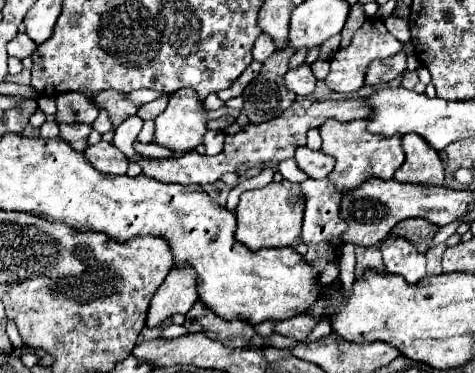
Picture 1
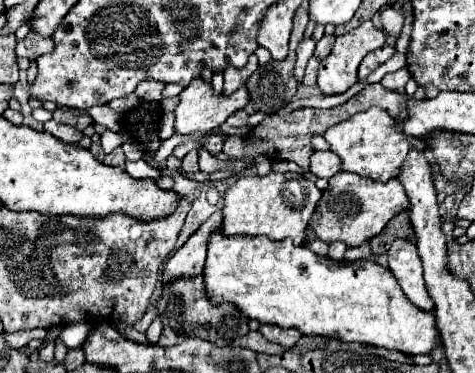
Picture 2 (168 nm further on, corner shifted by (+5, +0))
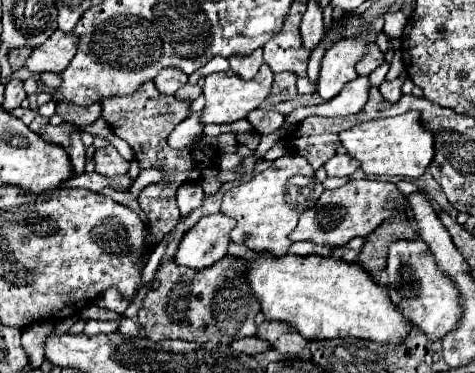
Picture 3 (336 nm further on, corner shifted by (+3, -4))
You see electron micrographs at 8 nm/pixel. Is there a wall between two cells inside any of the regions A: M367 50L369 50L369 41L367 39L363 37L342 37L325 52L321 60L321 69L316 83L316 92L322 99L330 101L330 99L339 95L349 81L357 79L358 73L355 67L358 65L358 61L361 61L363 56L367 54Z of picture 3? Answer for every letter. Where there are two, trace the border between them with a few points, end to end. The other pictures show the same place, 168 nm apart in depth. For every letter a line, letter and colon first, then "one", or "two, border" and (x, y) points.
A: one

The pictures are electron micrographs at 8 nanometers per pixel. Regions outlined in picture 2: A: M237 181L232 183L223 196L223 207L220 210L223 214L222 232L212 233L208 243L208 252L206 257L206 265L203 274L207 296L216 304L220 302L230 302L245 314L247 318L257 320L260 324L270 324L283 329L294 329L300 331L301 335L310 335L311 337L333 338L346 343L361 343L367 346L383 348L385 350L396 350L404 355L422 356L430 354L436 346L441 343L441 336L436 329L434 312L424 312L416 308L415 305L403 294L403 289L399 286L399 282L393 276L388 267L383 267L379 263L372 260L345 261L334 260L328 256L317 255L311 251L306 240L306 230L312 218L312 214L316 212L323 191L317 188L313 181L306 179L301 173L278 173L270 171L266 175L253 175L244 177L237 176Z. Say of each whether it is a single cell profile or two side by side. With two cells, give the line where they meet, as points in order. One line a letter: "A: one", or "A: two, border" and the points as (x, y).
A: two, border (221, 233), (228, 236), (263, 234), (277, 241), (289, 237), (295, 244), (304, 243)

